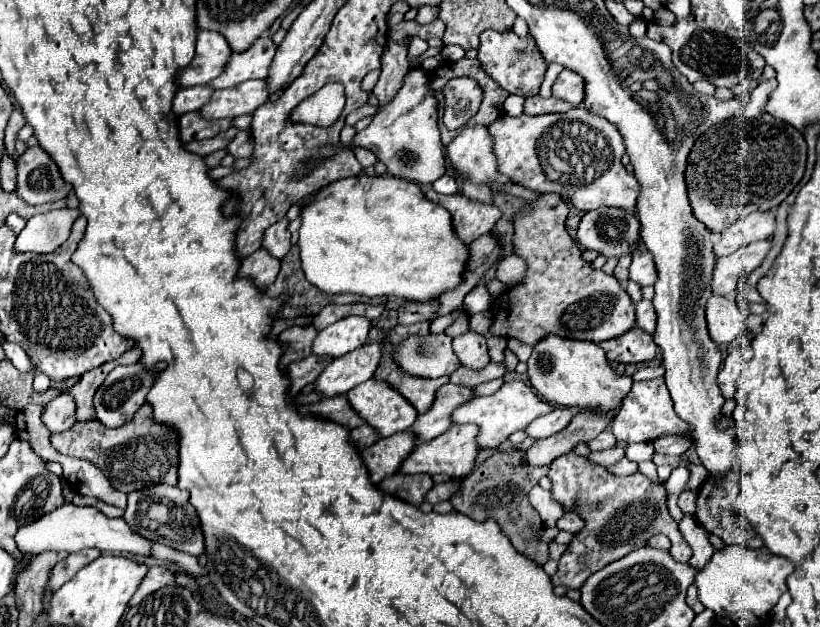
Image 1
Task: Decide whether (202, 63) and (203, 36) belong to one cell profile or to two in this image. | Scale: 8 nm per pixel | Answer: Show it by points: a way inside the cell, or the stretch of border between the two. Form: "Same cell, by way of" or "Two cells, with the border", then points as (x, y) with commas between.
Same cell, by way of (204, 60)

